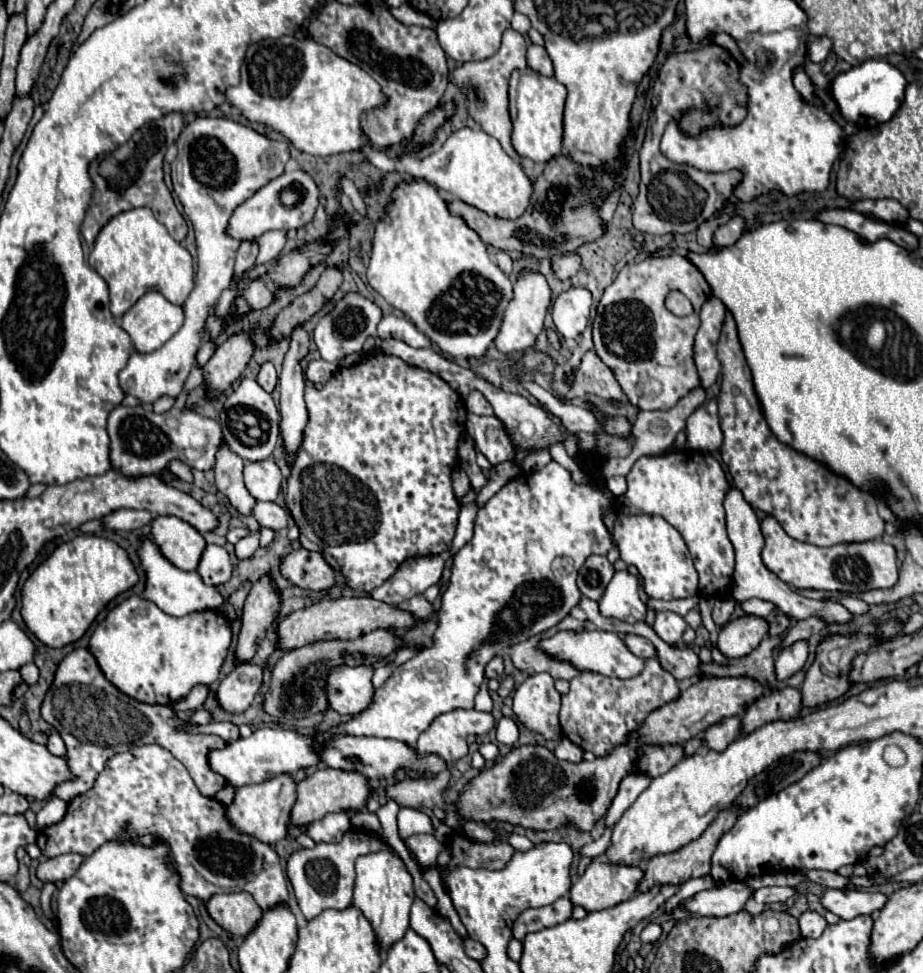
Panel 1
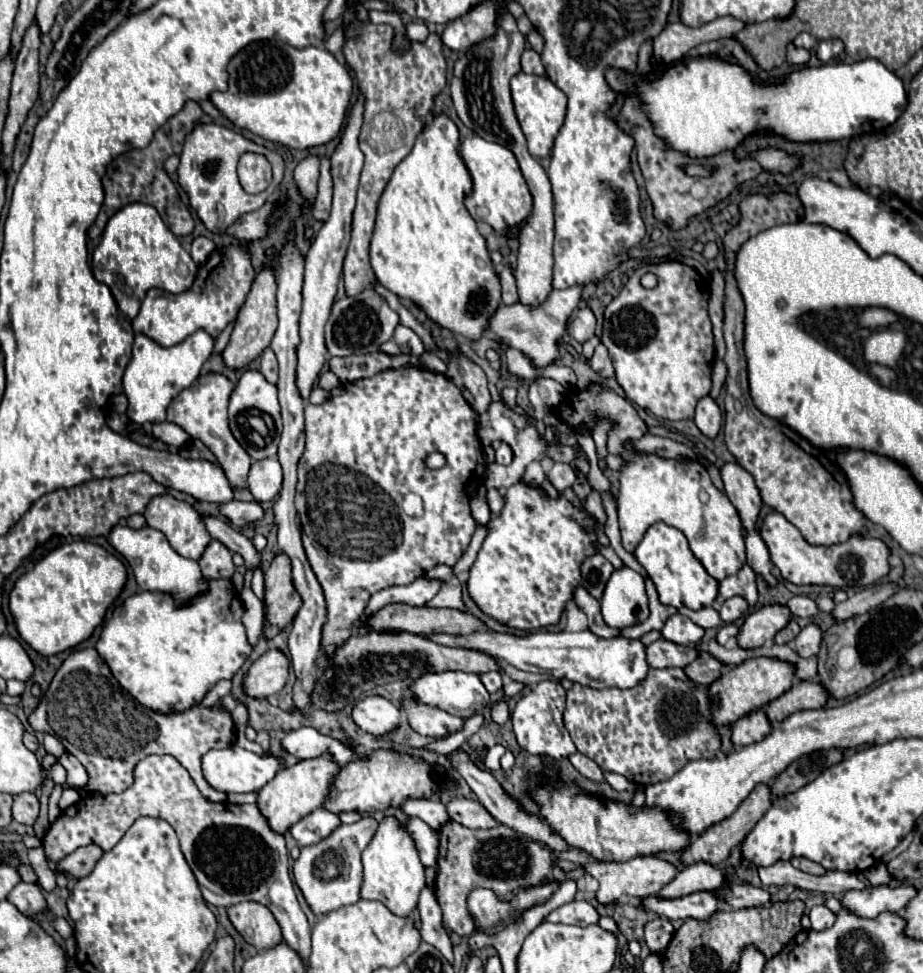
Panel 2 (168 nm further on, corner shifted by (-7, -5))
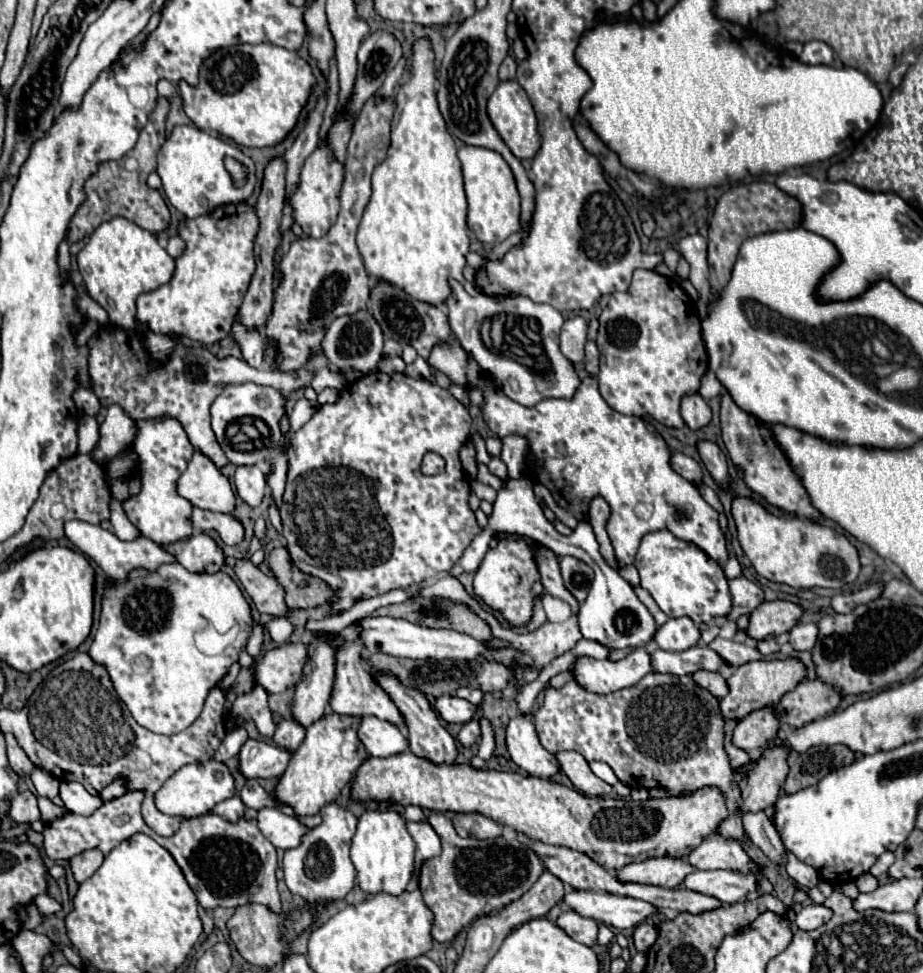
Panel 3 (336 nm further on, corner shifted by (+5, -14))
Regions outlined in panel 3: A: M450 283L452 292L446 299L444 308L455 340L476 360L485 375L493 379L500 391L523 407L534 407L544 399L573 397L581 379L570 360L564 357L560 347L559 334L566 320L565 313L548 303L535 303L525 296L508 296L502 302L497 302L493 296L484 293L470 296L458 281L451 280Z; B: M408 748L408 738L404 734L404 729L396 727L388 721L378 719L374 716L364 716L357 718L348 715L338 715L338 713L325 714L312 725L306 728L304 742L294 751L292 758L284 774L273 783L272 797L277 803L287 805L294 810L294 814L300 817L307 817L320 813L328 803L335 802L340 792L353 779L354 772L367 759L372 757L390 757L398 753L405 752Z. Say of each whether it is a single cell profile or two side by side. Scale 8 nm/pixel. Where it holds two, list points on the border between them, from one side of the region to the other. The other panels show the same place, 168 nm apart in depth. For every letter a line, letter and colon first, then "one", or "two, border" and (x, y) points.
A: one
B: two, border (359, 718), (356, 734), (368, 754)

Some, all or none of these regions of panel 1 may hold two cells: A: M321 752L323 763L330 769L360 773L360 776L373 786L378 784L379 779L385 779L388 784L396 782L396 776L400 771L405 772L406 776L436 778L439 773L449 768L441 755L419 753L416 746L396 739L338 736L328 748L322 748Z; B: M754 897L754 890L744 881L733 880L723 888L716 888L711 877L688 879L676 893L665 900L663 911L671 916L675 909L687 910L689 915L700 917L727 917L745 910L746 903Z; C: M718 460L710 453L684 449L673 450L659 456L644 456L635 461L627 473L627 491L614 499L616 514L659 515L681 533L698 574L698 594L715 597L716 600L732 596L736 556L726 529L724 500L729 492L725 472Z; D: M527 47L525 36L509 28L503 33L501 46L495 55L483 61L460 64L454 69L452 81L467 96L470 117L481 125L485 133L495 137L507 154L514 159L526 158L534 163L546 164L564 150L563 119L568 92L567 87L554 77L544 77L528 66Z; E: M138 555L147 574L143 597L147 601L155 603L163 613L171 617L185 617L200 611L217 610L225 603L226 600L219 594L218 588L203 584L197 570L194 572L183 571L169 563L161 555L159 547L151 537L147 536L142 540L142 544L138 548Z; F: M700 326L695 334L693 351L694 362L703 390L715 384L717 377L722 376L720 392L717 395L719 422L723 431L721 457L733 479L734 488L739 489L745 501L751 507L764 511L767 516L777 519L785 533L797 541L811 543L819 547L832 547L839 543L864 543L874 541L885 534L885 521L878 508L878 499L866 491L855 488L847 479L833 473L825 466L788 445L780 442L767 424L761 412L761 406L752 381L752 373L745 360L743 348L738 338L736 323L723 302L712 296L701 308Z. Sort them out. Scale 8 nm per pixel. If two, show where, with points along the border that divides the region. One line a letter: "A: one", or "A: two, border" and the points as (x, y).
A: one
B: two, border (714, 887), (697, 892), (687, 898), (680, 907)
C: one
D: two, border (528, 66), (516, 68), (510, 74), (507, 86), (511, 146), (521, 158)
E: one
F: two, border (728, 312), (722, 322), (716, 347), (716, 356), (721, 367), (720, 374)

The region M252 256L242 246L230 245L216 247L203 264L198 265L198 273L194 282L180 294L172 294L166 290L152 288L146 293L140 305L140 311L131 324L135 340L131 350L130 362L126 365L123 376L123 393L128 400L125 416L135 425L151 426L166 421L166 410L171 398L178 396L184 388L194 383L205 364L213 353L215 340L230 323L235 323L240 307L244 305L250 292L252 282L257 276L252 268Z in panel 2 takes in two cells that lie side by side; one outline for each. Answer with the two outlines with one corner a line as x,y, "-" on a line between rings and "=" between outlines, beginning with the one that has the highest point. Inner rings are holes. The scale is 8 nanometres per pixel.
239,244
216,247
208,259
198,265
196,278
187,290
172,294
152,288
146,293
138,316
131,321
135,335
149,335
160,346
170,347
182,342
197,330
204,330
215,341
230,323
235,323
240,307
244,305
257,276
252,267
251,254
244,251
=
197,330
170,347
160,346
149,335
135,335
130,362
123,376
123,393
128,400
125,416
141,427
166,421
166,410
171,398
178,396
198,378
202,365
213,353
214,343
214,339
204,330

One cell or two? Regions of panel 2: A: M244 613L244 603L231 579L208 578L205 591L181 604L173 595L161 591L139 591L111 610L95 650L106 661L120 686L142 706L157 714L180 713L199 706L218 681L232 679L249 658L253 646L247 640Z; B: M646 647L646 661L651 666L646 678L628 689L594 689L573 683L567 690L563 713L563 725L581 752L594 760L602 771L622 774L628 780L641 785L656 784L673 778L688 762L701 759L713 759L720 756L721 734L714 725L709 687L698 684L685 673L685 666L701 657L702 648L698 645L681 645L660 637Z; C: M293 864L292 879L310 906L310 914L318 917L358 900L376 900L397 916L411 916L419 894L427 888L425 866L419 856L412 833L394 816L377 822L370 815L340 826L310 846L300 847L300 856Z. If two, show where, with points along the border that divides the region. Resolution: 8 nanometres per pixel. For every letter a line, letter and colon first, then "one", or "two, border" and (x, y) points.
A: one
B: two, border (650, 667), (679, 666), (683, 668)
C: two, border (378, 822), (373, 836), (360, 855), (362, 883), (359, 895), (361, 898)

